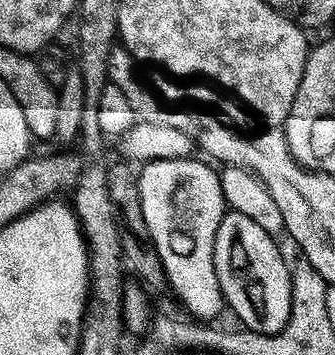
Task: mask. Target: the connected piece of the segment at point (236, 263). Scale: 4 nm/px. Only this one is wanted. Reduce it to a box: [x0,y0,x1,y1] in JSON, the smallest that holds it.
[215,211,291,336]

